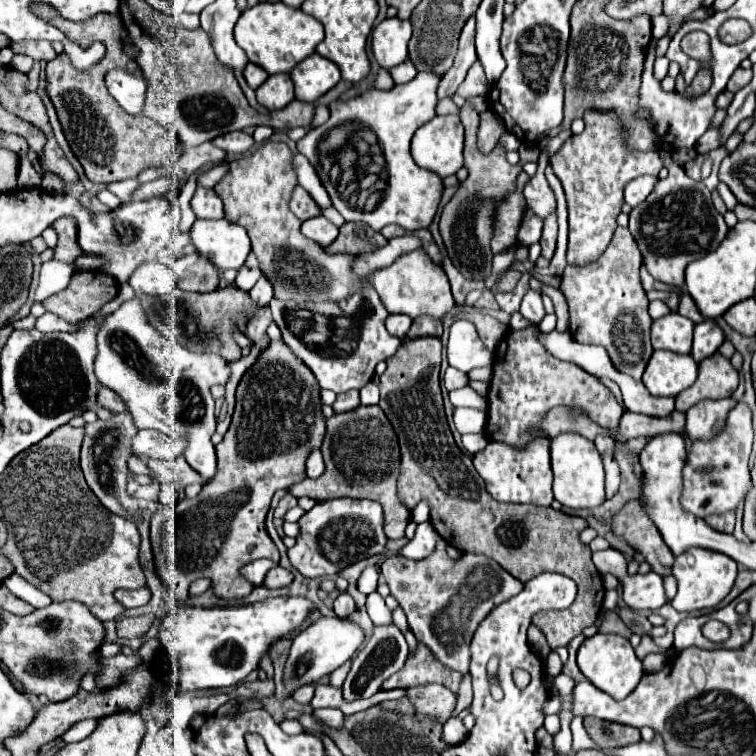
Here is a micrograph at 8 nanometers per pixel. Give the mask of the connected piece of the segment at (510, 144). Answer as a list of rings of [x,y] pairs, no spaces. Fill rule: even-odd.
[[[506,131],[506,133],[503,133],[502,137],[500,137],[499,144],[504,147],[504,149],[509,151],[518,150],[518,148],[521,145],[520,139],[518,139],[516,136],[514,136],[513,133]]]

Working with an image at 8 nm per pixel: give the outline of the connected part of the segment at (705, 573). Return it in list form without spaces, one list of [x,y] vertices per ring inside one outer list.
[[[694,547],[676,557],[672,575],[678,581],[678,593],[672,599],[672,607],[676,611],[698,611],[706,607],[716,607],[730,593],[736,579],[736,561],[718,551]]]

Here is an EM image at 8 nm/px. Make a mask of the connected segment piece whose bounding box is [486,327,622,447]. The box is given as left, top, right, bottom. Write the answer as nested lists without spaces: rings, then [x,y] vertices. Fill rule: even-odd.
[[[528,327],[522,331],[514,331],[510,329],[504,339],[500,341],[500,345],[496,347],[494,353],[494,373],[492,373],[492,381],[490,381],[490,391],[488,391],[488,421],[486,421],[486,437],[490,441],[498,441],[498,443],[506,443],[512,447],[526,447],[530,441],[546,435],[542,433],[540,421],[544,419],[544,415],[558,405],[566,405],[566,407],[578,407],[582,409],[594,423],[598,423],[600,427],[606,429],[614,429],[614,425],[618,425],[620,417],[622,417],[622,407],[616,401],[616,397],[612,395],[612,391],[594,375],[586,373],[584,369],[580,369],[574,363],[566,363],[560,361],[556,357],[552,357],[536,339],[536,331],[538,327]]]

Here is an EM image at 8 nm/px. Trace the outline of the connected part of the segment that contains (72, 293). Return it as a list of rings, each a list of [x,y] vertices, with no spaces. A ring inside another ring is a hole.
[[[82,271],[72,277],[64,291],[48,297],[42,305],[54,315],[78,323],[88,319],[104,303],[112,301],[116,293],[118,283],[112,277],[102,271]]]

